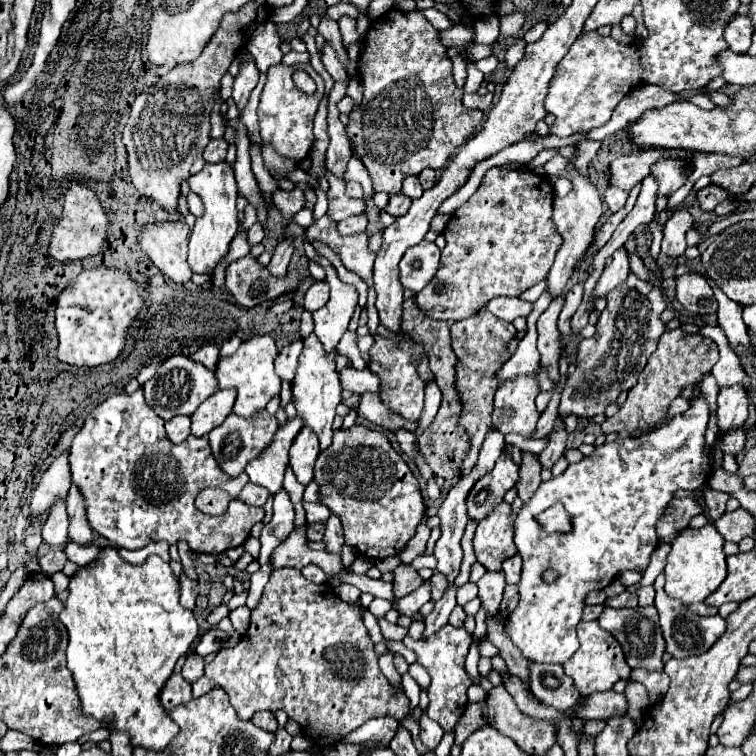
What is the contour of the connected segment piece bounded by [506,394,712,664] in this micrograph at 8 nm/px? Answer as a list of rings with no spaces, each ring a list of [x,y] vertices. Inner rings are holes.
[[[698,394],[690,400],[690,408],[686,412],[674,416],[664,426],[636,438],[616,438],[614,442],[596,446],[590,456],[584,456],[576,464],[568,464],[568,468],[560,476],[552,476],[550,480],[542,482],[534,496],[522,504],[514,520],[514,544],[524,562],[522,580],[518,584],[520,602],[518,608],[510,614],[510,626],[506,628],[506,632],[528,660],[564,664],[578,650],[576,624],[582,618],[586,594],[592,590],[604,590],[624,570],[646,570],[650,554],[658,546],[656,520],[664,514],[674,492],[698,490],[702,484],[706,484],[710,476],[710,454],[704,452],[704,432],[708,416],[708,402],[704,394]],[[558,500],[572,514],[574,528],[568,534],[544,534],[542,528],[536,524],[534,516]],[[546,568],[556,568],[560,572],[554,584],[546,584],[542,580],[542,572]]]

